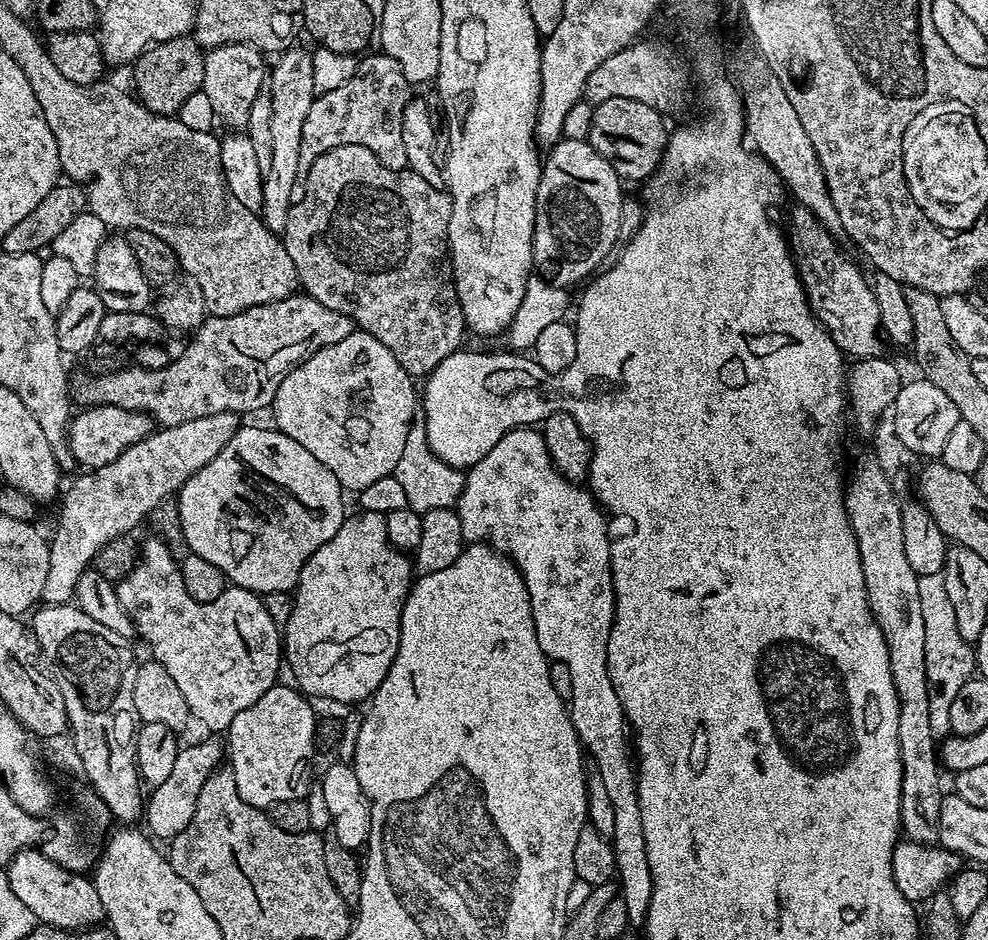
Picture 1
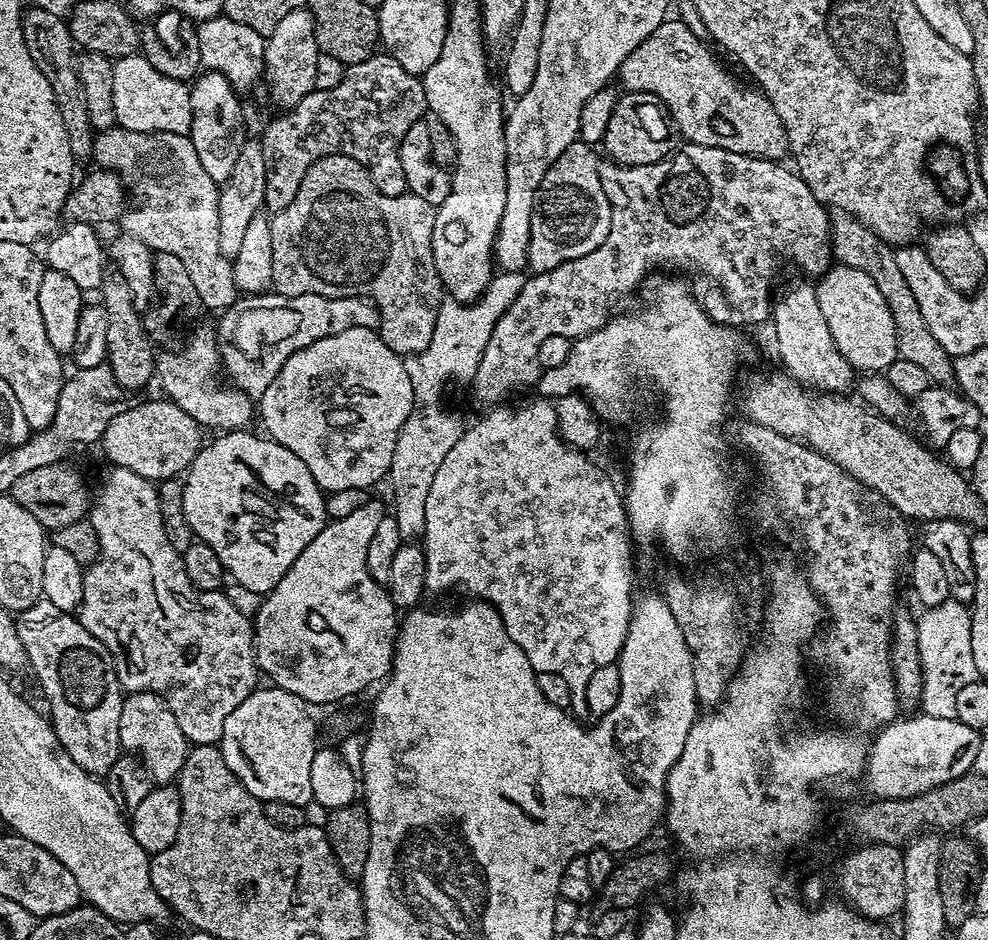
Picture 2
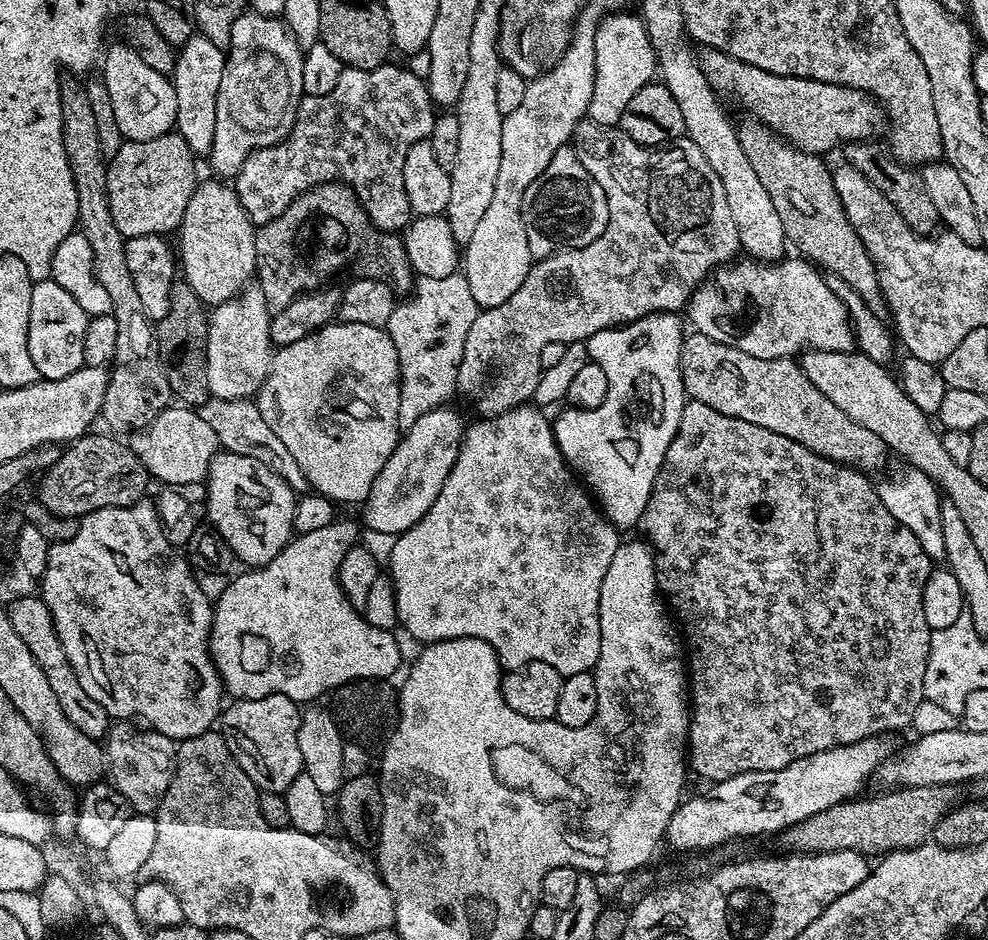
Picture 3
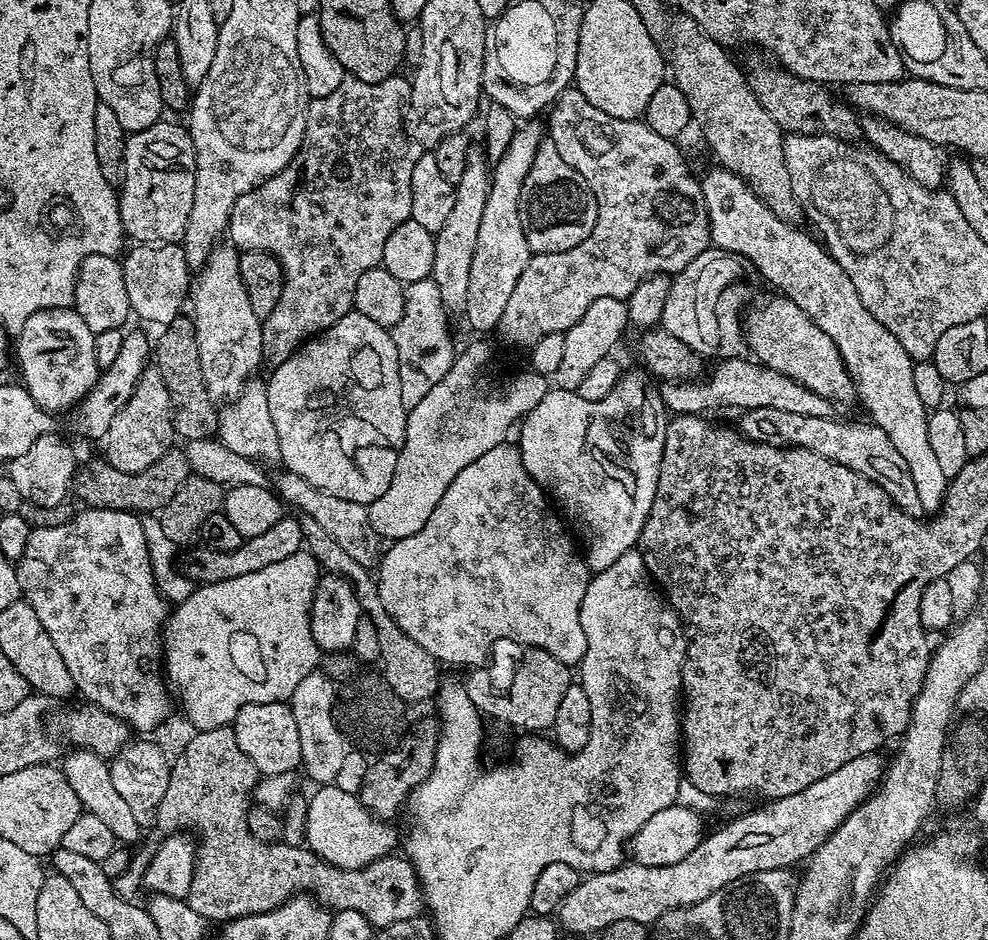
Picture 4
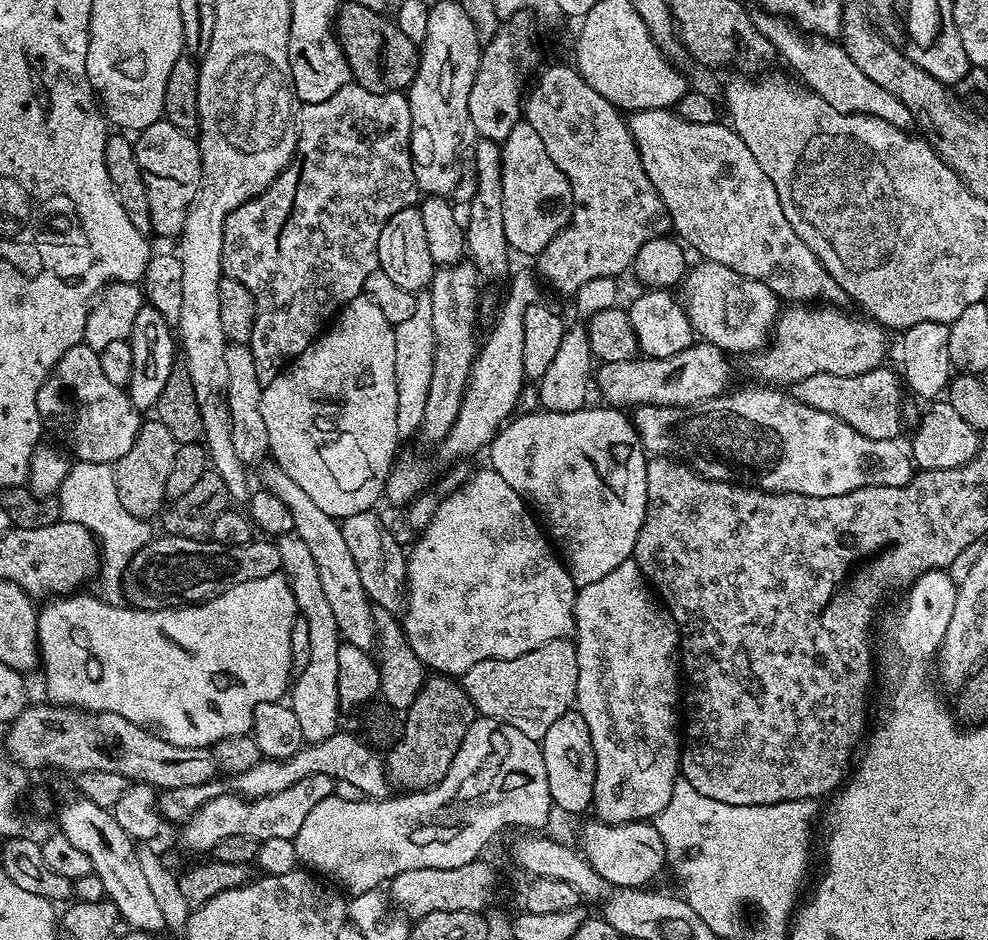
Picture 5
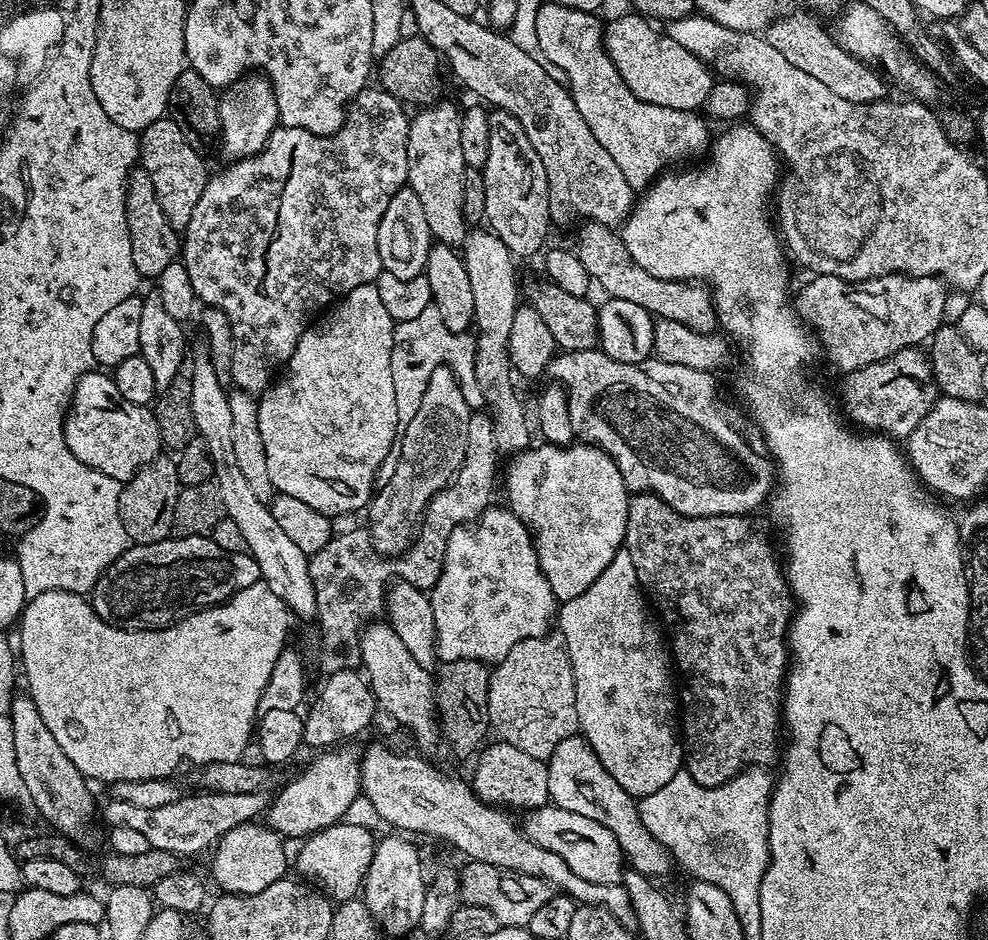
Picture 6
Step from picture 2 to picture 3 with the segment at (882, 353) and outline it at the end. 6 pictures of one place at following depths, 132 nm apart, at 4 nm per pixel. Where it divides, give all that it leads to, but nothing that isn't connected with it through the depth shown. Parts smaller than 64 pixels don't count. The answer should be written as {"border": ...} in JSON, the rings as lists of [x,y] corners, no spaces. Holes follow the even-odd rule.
{"border":[[[740,259],[735,261],[736,268],[728,266],[717,271],[711,277],[712,284],[697,288],[688,301],[687,323],[692,323],[695,331],[722,342],[722,346],[734,346],[742,354],[754,354],[754,358],[792,358],[813,348],[823,352],[853,351],[854,333],[848,308],[812,261]]]}

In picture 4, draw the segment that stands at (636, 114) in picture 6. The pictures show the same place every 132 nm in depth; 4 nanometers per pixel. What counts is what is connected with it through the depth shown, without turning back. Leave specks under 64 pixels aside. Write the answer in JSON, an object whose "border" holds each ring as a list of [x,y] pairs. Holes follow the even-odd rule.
{"border":[[[721,166],[714,168],[713,172],[706,173],[700,180],[704,201],[708,207],[711,243],[726,254],[747,262],[751,267],[753,264],[776,287],[773,289],[777,293],[796,303],[814,322],[814,326],[818,326],[818,330],[830,334],[854,382],[859,403],[864,403],[864,408],[868,411],[867,419],[877,424],[882,434],[890,438],[890,443],[893,444],[894,450],[898,450],[899,456],[906,458],[906,467],[910,470],[910,478],[914,478],[914,490],[918,493],[919,511],[924,514],[939,512],[950,477],[942,470],[933,448],[930,447],[930,434],[926,430],[930,409],[924,405],[922,398],[918,398],[914,387],[912,356],[906,354],[906,350],[902,350],[902,342],[898,342],[898,338],[894,338],[894,334],[890,334],[890,330],[886,330],[886,326],[882,326],[882,322],[878,322],[878,318],[874,318],[874,314],[870,314],[870,310],[862,306],[862,298],[858,298],[854,282],[850,282],[846,270],[838,266],[836,259],[815,235],[807,236],[802,229],[796,228],[800,226],[774,214],[774,210],[766,206],[766,202],[760,199],[759,194],[747,181],[735,176],[730,169]]]}

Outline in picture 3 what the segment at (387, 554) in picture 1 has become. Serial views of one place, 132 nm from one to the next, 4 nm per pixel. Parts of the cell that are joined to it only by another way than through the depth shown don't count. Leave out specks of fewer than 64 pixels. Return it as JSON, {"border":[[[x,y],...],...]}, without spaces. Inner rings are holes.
{"border":[[[452,406],[435,408],[407,429],[396,442],[386,466],[378,474],[367,500],[363,501],[364,520],[372,532],[399,534],[410,530],[434,506],[438,490],[446,482],[450,470],[460,453],[466,423]],[[334,522],[330,526],[322,526],[322,530],[310,530],[301,532],[295,538],[289,540],[288,545],[280,551],[268,564],[261,568],[244,570],[241,576],[233,575],[226,586],[225,592],[214,601],[212,613],[212,635],[210,637],[210,651],[212,661],[220,672],[220,680],[224,683],[224,691],[229,697],[238,700],[253,700],[254,698],[266,698],[270,694],[282,694],[286,698],[297,702],[316,702],[319,696],[327,697],[329,694],[349,684],[351,680],[382,680],[387,681],[400,668],[400,644],[395,640],[393,633],[386,629],[378,629],[372,626],[351,602],[346,594],[340,589],[340,567],[342,558],[357,543],[356,528],[352,524],[340,524]]]}

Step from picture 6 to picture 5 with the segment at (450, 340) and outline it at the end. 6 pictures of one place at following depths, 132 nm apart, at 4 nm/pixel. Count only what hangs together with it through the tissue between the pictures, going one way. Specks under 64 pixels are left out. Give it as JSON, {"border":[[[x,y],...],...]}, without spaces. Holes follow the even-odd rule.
{"border":[[[430,291],[415,293],[416,309],[406,322],[395,325],[394,378],[398,386],[398,434],[408,442],[417,435],[424,420],[426,394],[430,390],[430,376],[434,366],[434,326],[430,322]]]}

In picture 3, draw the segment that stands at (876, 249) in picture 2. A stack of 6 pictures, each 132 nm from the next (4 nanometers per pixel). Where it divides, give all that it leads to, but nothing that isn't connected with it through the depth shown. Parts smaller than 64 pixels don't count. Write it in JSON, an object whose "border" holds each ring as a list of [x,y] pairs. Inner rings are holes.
{"border":[[[747,123],[740,124],[738,128],[742,150],[746,152],[782,220],[787,243],[792,248],[796,247],[803,259],[812,261],[829,277],[845,280],[874,315],[887,317],[888,305],[880,292],[876,267],[866,246],[862,246],[862,238],[858,238],[854,226],[850,226],[844,208],[836,197],[830,168],[820,161],[823,159],[817,153],[798,150],[765,124]]]}

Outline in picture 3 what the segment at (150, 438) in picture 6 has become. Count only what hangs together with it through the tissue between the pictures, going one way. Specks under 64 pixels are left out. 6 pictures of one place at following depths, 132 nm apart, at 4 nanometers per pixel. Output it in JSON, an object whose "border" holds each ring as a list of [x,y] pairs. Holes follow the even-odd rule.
{"border":[[[49,278],[33,283],[30,294],[28,345],[30,358],[34,358],[34,366],[43,379],[66,378],[79,368],[85,367],[82,345],[86,339],[89,319],[82,306],[78,306],[72,295],[67,290],[62,290],[62,286],[58,286],[58,282]]]}

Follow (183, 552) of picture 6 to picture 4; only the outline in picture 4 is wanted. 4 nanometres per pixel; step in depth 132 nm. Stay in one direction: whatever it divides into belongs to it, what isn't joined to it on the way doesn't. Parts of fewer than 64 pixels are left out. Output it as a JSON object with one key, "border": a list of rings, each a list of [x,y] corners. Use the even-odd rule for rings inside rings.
{"border":[[[281,515],[280,520],[274,522],[274,526],[270,526],[270,530],[257,536],[247,537],[244,544],[238,546],[238,550],[233,552],[210,550],[203,546],[193,547],[191,549],[193,552],[185,558],[184,565],[182,560],[183,573],[193,582],[213,584],[214,582],[222,582],[226,578],[238,578],[242,574],[254,574],[254,570],[262,570],[273,562],[282,562],[286,558],[290,558],[290,554],[301,551],[305,547],[304,528],[295,520],[297,517],[292,516]]]}

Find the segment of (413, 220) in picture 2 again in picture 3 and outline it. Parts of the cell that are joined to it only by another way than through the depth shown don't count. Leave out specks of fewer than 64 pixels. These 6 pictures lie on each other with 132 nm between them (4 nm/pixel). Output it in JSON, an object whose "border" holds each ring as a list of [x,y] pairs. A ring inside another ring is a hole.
{"border":[[[339,182],[319,184],[309,192],[304,192],[292,201],[292,205],[285,212],[278,214],[278,218],[274,218],[269,224],[259,225],[256,233],[256,271],[254,274],[258,279],[258,287],[264,291],[266,302],[273,313],[290,306],[290,302],[294,302],[305,292],[315,292],[321,286],[327,285],[331,281],[328,279],[338,275],[351,260],[357,277],[386,282],[397,294],[408,294],[413,291],[414,272],[409,267],[403,239],[390,232],[374,230],[374,225],[368,219],[364,205],[360,203],[355,192],[348,185]]]}

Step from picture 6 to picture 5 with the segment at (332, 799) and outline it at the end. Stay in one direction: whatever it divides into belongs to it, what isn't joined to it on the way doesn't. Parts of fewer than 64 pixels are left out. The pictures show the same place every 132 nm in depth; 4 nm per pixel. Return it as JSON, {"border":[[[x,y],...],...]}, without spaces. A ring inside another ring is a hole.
{"border":[[[314,774],[302,778],[300,782],[294,782],[290,790],[282,790],[278,794],[269,796],[258,796],[255,798],[245,798],[239,794],[225,794],[214,798],[210,802],[203,804],[198,811],[188,820],[184,821],[180,832],[180,844],[188,852],[208,852],[211,853],[216,849],[223,840],[231,836],[249,836],[250,839],[257,842],[272,840],[274,838],[284,838],[293,840],[298,834],[298,829],[302,827],[302,822],[309,816],[310,810],[322,802],[322,798],[333,795],[334,781],[331,776]]]}

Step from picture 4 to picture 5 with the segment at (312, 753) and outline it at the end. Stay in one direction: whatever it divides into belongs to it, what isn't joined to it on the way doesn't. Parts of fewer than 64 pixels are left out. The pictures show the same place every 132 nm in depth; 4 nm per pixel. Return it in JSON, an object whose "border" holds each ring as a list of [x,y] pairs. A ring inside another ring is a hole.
{"border":[[[285,534],[279,537],[278,547],[281,569],[294,594],[297,609],[302,613],[303,623],[308,625],[310,638],[310,662],[306,662],[303,670],[291,681],[290,707],[298,718],[304,744],[317,744],[338,731],[336,719],[342,716],[338,698],[338,650],[342,637],[338,622],[334,622],[334,610],[330,610],[330,602],[326,602],[322,582],[318,579],[318,566],[314,566],[314,557],[306,542],[294,534]]]}

